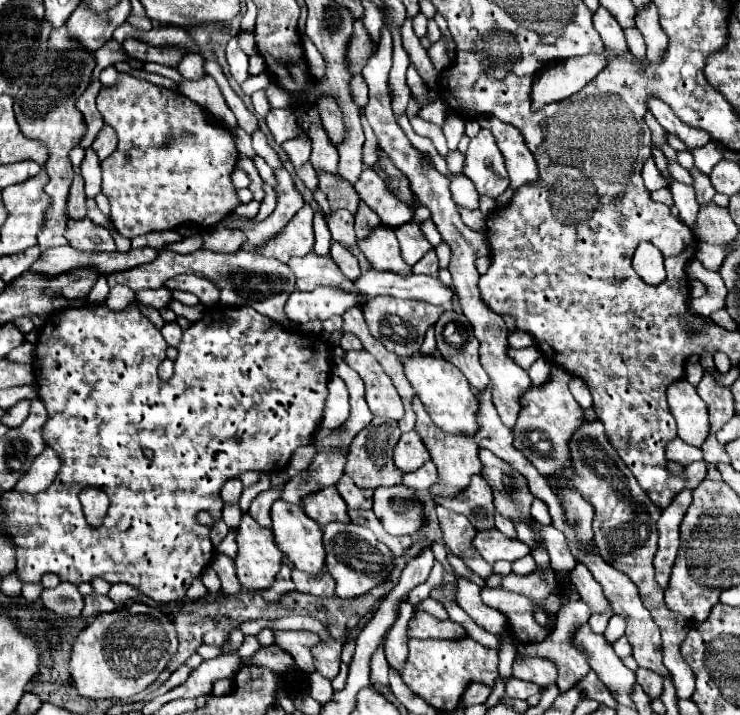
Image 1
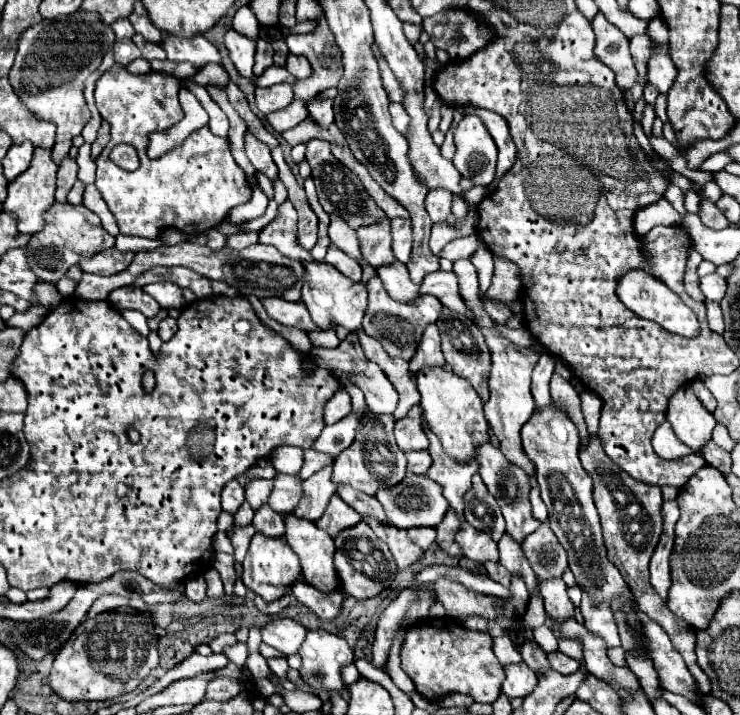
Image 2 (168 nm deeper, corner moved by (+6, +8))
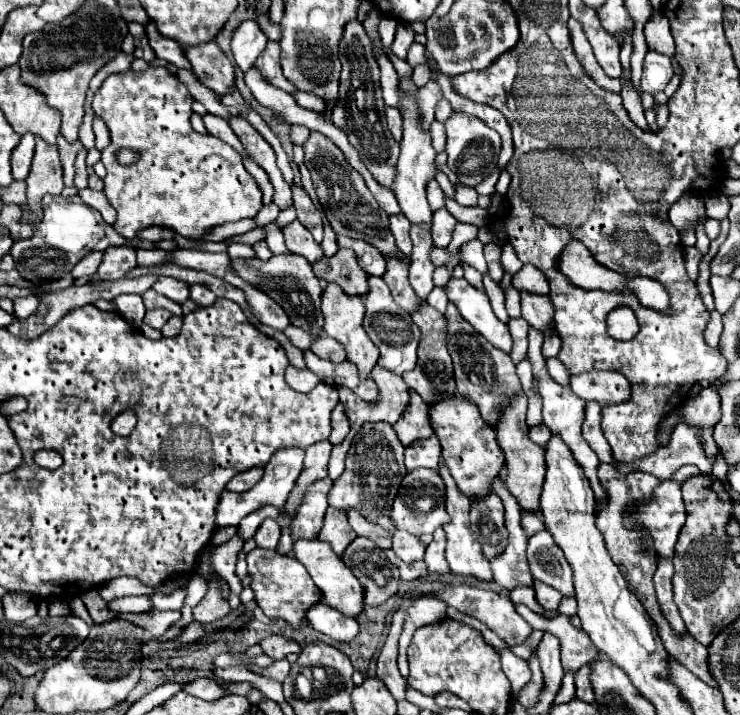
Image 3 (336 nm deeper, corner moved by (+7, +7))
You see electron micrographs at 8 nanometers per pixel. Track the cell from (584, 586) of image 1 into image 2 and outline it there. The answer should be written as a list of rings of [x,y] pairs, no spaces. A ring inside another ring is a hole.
[[[583,593],[581,613],[583,613],[583,617],[585,617],[585,623],[583,623],[583,625],[585,625],[591,633],[597,633],[597,635],[607,643],[609,649],[621,645],[621,639],[619,639],[619,633],[617,633],[617,625],[615,625],[613,613],[609,611],[607,605],[593,607],[589,595]]]

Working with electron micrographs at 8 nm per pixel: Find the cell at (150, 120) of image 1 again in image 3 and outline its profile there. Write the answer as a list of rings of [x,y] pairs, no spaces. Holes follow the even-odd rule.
[[[148,68],[144,72],[118,72],[110,74],[96,90],[92,108],[110,130],[110,146],[102,150],[102,164],[106,166],[104,194],[118,212],[114,230],[134,240],[136,234],[148,226],[164,226],[186,238],[200,238],[208,230],[224,222],[236,222],[242,218],[254,218],[262,208],[262,194],[254,178],[246,172],[240,154],[212,134],[198,134],[190,126],[192,102],[188,88],[168,68]],[[130,148],[140,154],[136,166],[120,166],[116,162],[116,150]]]

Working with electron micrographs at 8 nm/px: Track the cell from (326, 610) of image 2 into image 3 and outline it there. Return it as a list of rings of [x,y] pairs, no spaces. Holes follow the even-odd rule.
[[[322,602],[308,608],[306,620],[314,630],[330,636],[336,642],[350,642],[358,634],[358,622],[354,618],[340,614]]]

